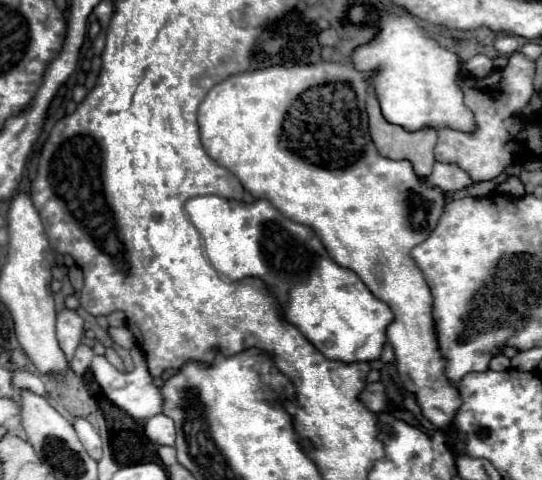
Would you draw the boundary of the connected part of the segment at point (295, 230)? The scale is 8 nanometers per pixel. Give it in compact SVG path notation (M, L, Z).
M205 195L189 199L185 209L205 241L211 265L231 281L243 277L263 279L279 299L285 319L327 359L345 363L379 359L387 341L385 329L393 321L391 309L373 297L353 271L337 265L327 255L313 229L283 217L267 199L247 205Z

